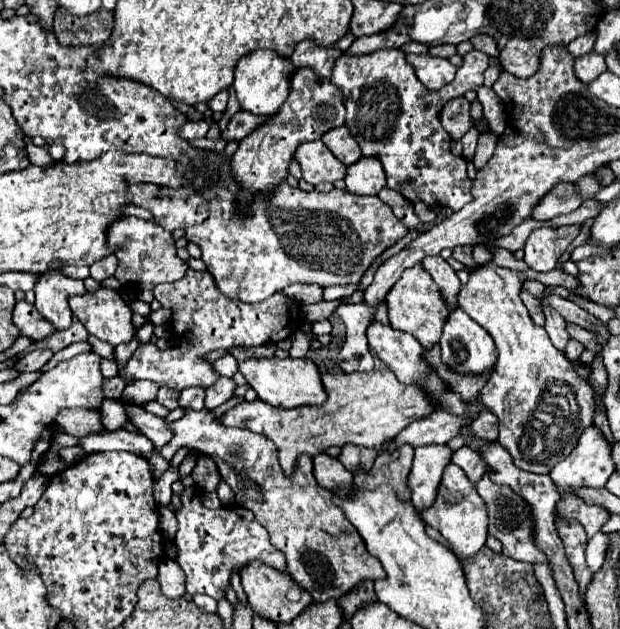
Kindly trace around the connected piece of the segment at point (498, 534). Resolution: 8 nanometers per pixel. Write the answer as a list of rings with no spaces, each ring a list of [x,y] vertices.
[[[484,472],[482,480],[476,484],[478,494],[482,496],[486,510],[488,510],[488,536],[494,536],[500,540],[504,556],[510,556],[518,562],[530,562],[530,564],[548,564],[546,554],[534,544],[534,518],[530,516],[530,508],[526,508],[526,500],[522,496],[514,496],[510,488],[498,486],[490,480],[490,472]]]

